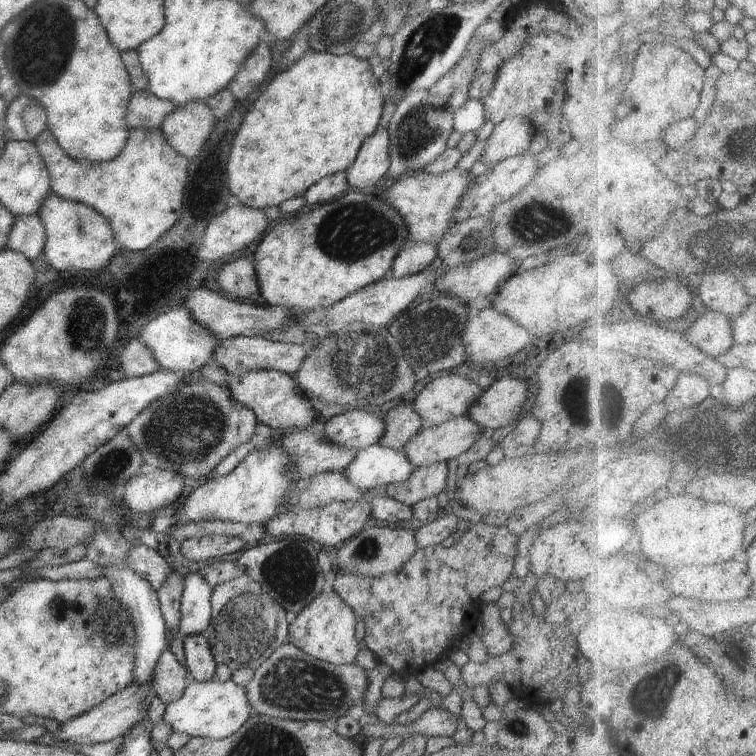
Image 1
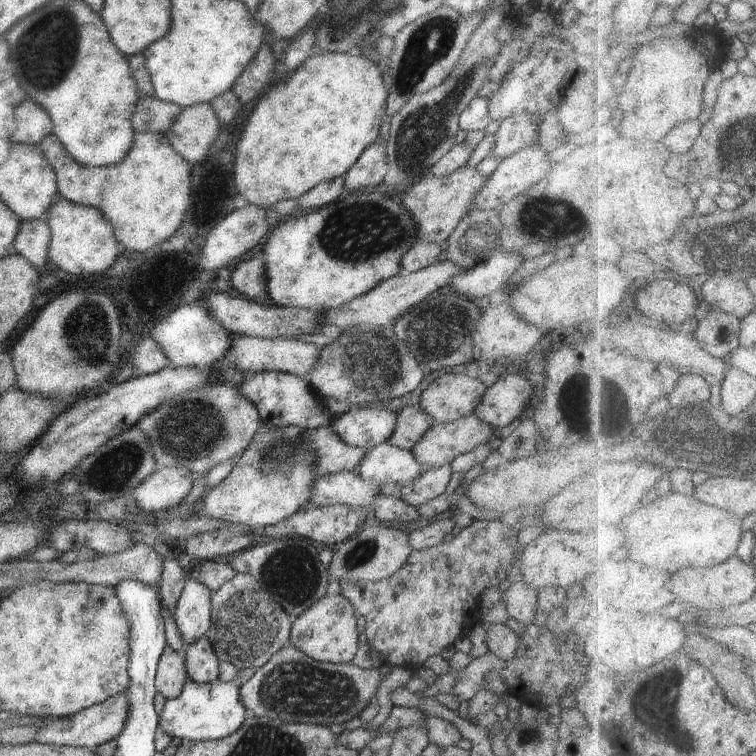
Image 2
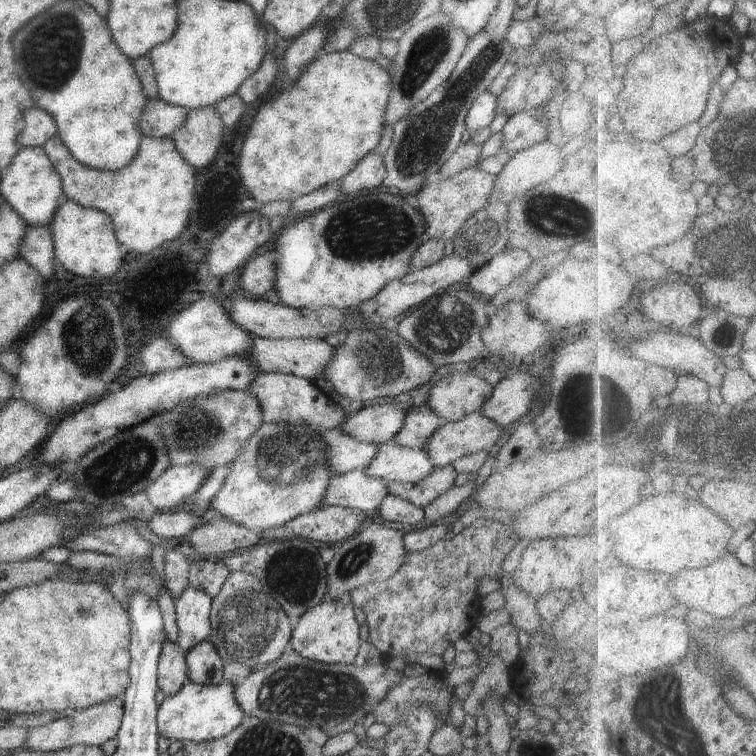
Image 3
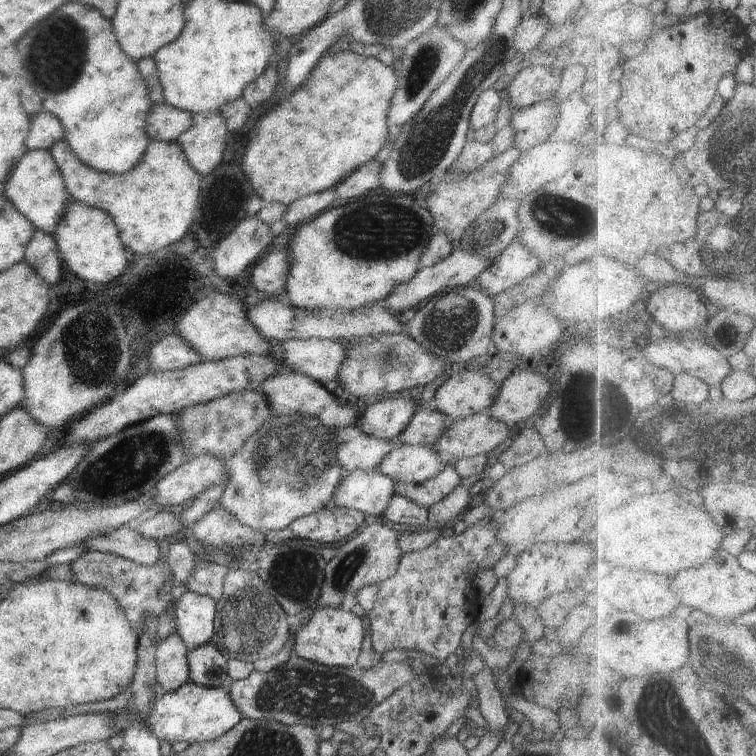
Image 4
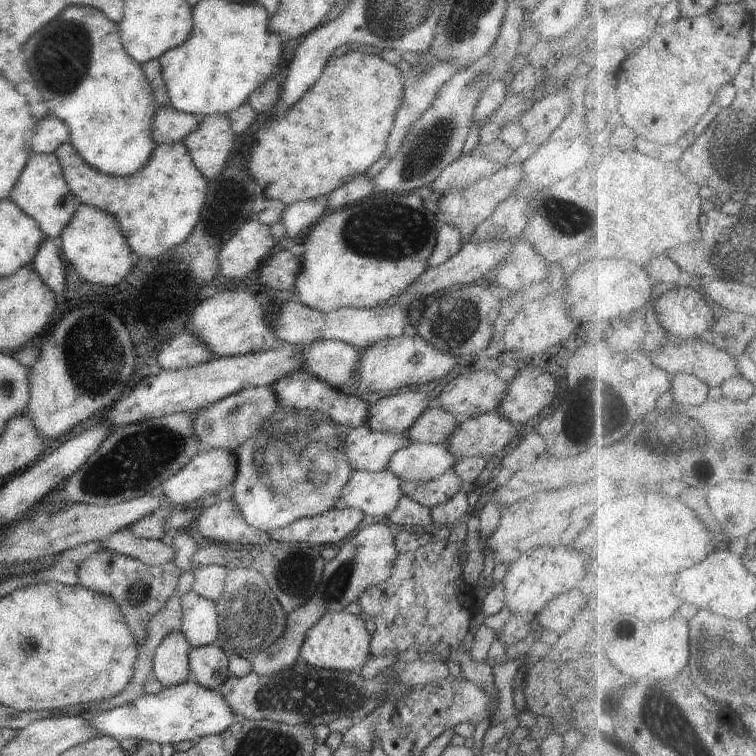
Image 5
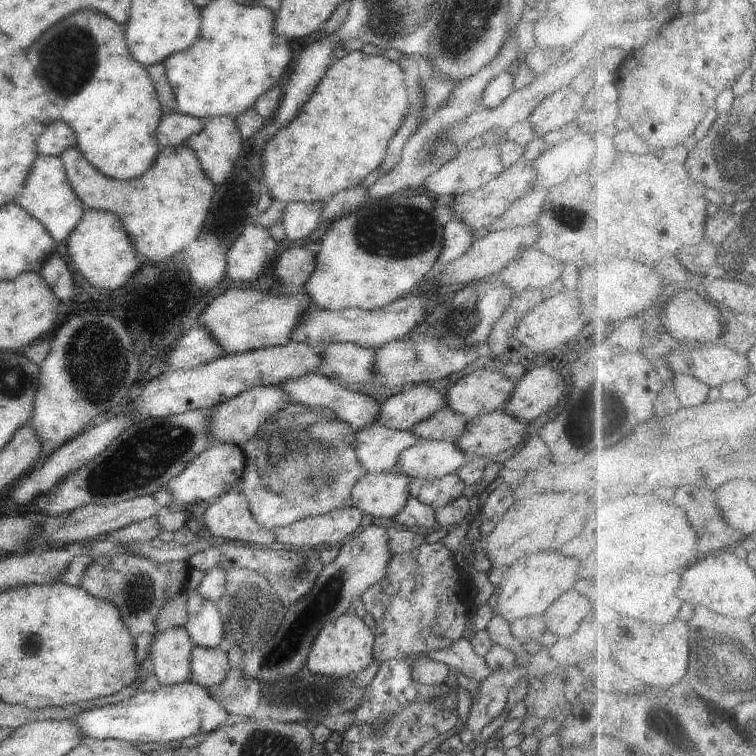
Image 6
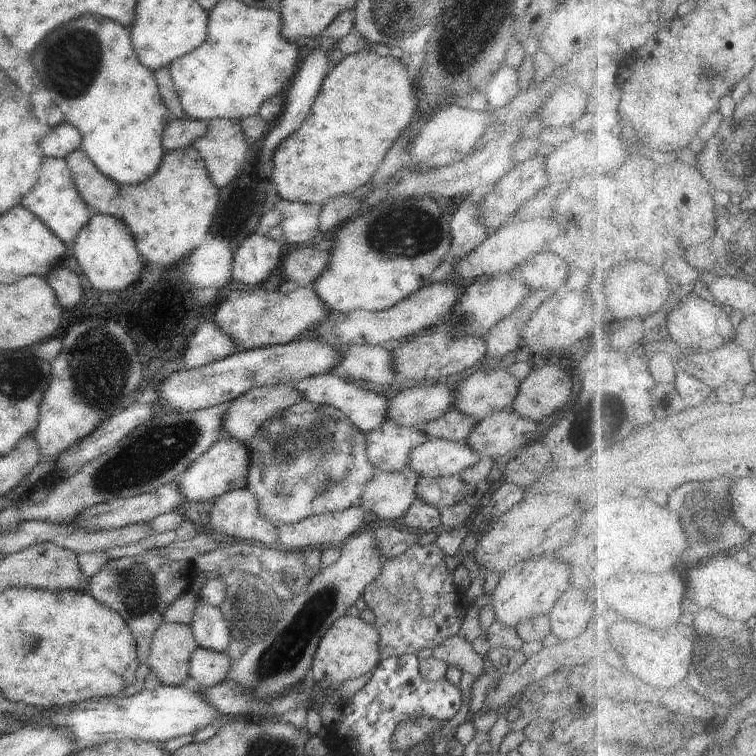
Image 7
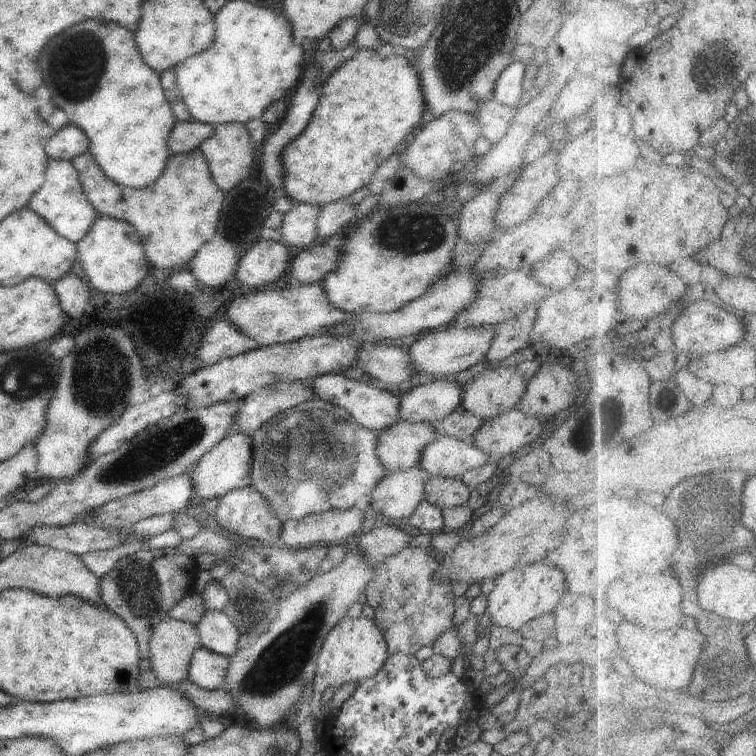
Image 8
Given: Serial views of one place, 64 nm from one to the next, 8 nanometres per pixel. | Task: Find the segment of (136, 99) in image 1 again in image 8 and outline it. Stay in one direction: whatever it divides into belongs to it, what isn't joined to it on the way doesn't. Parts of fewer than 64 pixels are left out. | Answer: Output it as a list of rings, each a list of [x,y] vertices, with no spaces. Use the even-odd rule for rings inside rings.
[[[180,118],[168,136],[168,148],[173,155],[192,152],[198,149],[204,140],[208,140],[214,132],[216,132],[214,125]]]

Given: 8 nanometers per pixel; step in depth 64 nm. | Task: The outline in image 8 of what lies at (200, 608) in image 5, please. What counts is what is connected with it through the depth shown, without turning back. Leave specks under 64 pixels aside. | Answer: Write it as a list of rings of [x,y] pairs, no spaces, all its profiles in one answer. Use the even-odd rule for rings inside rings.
[[[204,610],[196,624],[200,646],[231,658],[239,649],[240,632],[224,611]]]

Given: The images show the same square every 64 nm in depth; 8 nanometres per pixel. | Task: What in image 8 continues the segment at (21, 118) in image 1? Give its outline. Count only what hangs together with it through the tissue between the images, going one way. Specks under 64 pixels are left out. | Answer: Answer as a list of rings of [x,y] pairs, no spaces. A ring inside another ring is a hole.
[[[72,124],[60,128],[46,146],[46,154],[54,160],[70,161],[84,152],[88,153],[88,150],[90,150],[88,136],[81,128]]]

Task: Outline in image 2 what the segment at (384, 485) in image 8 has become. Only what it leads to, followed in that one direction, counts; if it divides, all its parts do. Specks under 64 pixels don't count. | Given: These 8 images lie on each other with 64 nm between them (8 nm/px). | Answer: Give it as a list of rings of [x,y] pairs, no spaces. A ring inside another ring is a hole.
[[[354,471],[317,476],[308,505],[323,507],[346,504],[372,509],[374,500],[379,496],[378,488],[376,484],[354,474]]]

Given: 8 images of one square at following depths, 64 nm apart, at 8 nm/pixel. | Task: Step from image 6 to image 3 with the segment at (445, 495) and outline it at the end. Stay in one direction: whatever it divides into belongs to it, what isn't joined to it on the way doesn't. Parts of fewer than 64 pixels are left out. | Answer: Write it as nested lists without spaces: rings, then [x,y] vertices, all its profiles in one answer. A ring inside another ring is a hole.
[[[452,465],[436,467],[432,474],[416,484],[388,482],[388,495],[399,496],[410,504],[423,508],[448,492],[453,487],[456,476],[457,472]]]

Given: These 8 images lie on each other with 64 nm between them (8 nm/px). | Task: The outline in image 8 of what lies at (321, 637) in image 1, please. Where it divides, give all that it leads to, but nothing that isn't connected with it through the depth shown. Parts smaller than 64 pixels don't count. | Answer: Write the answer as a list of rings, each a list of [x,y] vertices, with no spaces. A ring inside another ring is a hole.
[[[363,615],[358,618],[346,616],[324,638],[320,654],[318,654],[316,676],[312,686],[316,692],[324,692],[326,687],[332,686],[339,689],[342,684],[362,682],[376,676],[388,657],[386,639],[373,620]]]

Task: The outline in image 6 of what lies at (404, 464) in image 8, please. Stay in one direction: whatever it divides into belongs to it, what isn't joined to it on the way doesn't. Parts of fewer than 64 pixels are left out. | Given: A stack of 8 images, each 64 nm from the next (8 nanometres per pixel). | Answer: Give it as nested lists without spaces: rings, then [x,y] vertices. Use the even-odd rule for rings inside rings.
[[[377,422],[357,432],[356,455],[369,473],[389,472],[397,469],[400,454],[421,440],[411,430],[393,430]]]

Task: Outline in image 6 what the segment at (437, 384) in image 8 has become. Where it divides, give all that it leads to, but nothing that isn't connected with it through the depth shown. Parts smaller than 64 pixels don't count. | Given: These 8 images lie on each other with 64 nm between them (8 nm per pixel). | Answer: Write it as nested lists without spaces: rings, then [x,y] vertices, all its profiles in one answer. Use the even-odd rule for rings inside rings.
[[[428,383],[415,384],[381,405],[377,422],[393,430],[410,431],[416,424],[430,419],[447,408],[446,390]]]

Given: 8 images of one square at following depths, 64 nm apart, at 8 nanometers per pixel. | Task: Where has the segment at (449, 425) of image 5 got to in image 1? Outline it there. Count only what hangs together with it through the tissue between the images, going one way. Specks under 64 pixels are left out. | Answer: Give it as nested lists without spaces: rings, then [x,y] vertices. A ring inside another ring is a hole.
[[[400,403],[390,409],[384,418],[384,431],[378,444],[394,450],[401,450],[410,440],[416,436],[422,428],[422,418],[416,414],[410,403]]]

